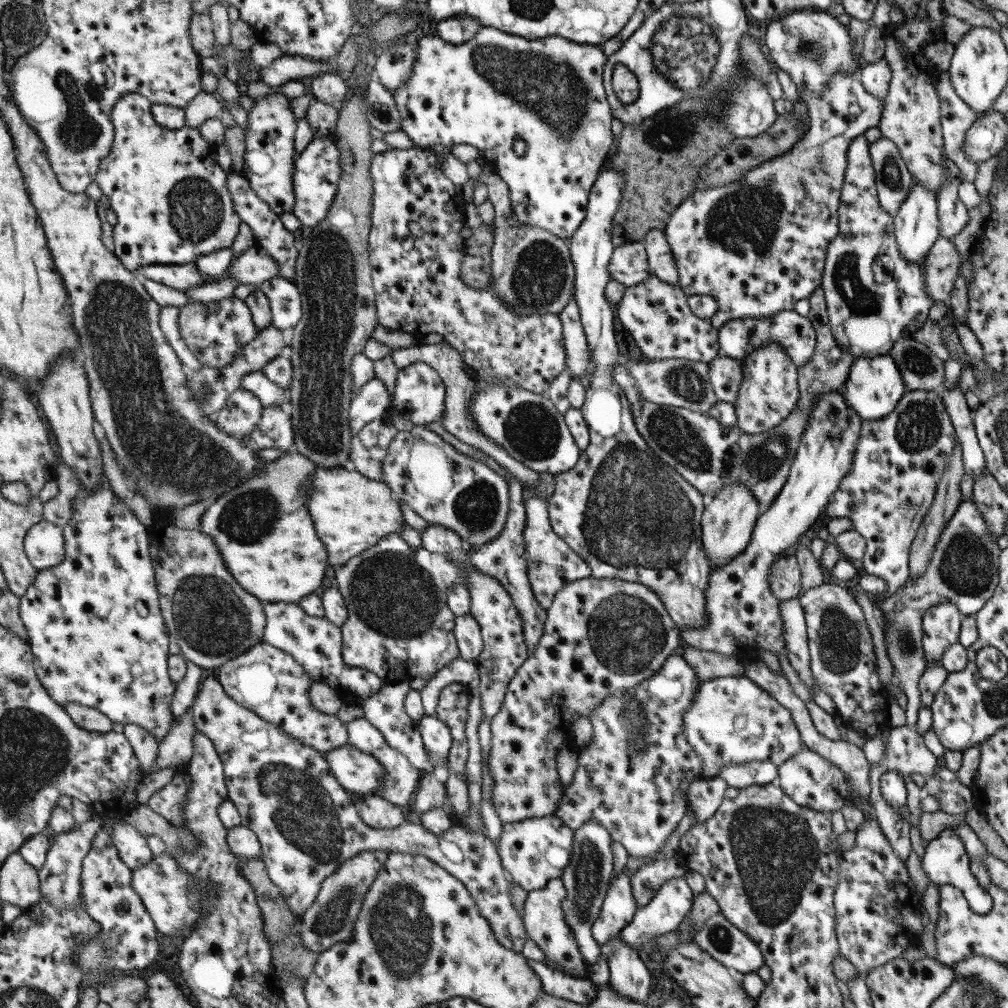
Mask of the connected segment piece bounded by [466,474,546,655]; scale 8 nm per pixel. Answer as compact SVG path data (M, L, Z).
M509 474L511 479L507 479L508 484L508 508L506 522L504 523L503 531L495 539L481 545L481 547L473 547L466 545L468 557L481 572L493 577L507 591L511 597L512 603L517 609L518 617L521 619L524 643L528 648L527 652L530 655L534 650L534 644L541 638L543 632L544 620L546 612L541 608L533 593L531 592L529 581L527 578L526 568L527 563L524 556L523 540L521 540L522 532L525 526L525 509L524 498L521 497L521 487L523 483L517 480L512 474Z

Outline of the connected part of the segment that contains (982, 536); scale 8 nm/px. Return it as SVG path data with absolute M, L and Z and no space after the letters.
M960 498L958 502L957 508L955 512L952 512L951 518L944 524L943 530L939 533L939 538L937 538L937 542L935 542L935 547L932 548L931 558L928 560L926 564L925 572L914 579L906 579L906 581L895 591L889 594L884 594L882 597L875 597L873 601L873 605L880 610L880 616L882 616L882 620L884 620L884 627L882 628L882 641L884 642L884 649L886 650L886 655L892 664L892 676L898 680L898 684L902 688L906 696L906 708L904 710L904 725L908 729L915 730L916 728L916 720L918 715L918 710L920 707L920 692L918 689L918 680L922 675L924 668L926 667L926 658L924 657L923 647L922 647L922 632L921 632L921 617L922 614L929 608L931 605L942 603L943 601L949 601L953 603L960 612L961 616L969 616L974 615L980 608L983 608L983 605L987 602L987 599L993 594L994 588L998 583L998 564L999 564L999 555L1000 555L1000 547L1003 541L1000 539L998 541L990 534L990 530L986 528L986 524L984 524L984 520L982 514L975 508L975 505L968 498Z

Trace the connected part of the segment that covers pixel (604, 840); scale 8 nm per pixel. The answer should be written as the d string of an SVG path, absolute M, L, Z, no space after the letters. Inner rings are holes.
M595 820L583 822L583 826L574 830L573 838L569 862L559 877L566 895L561 908L565 922L577 941L577 948L589 966L599 958L602 948L593 940L590 928L599 914L610 880L612 855L609 844L612 840L603 827L595 824Z

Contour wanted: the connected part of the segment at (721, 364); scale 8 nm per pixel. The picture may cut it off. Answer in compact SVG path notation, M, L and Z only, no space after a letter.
M718 354L706 363L715 398L733 404L742 381L740 360Z

